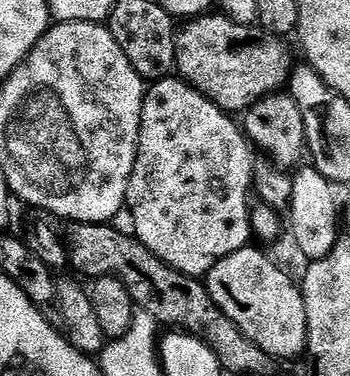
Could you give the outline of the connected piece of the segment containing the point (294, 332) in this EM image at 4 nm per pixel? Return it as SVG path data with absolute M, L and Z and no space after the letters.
M254 247L235 251L215 263L207 274L207 288L211 299L226 315L274 359L297 357L306 352L308 343L307 313L298 282L288 277L271 258Z

